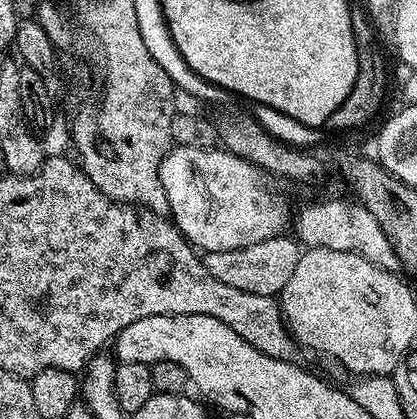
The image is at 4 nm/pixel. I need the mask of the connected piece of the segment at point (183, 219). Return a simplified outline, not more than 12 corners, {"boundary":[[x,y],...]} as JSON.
{"boundary":[[174,146],[171,222],[198,252],[278,238],[291,211],[260,167]]}

